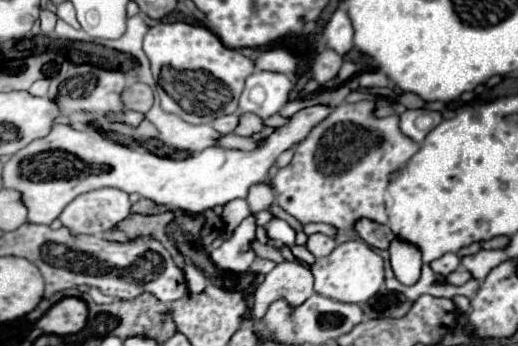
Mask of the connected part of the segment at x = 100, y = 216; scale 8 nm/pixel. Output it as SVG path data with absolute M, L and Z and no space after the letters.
M99 188L77 196L65 206L59 220L71 234L103 234L127 218L129 196L117 188Z

